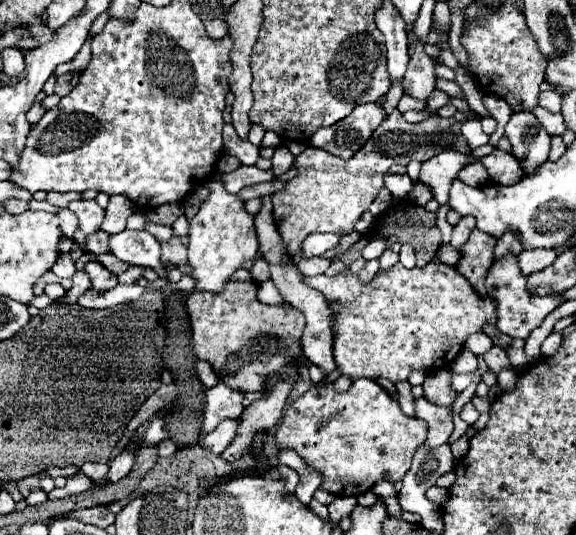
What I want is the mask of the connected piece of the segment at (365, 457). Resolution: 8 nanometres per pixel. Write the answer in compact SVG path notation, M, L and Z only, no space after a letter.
M357 379L349 391L333 391L333 383L315 383L281 417L275 431L279 449L297 451L307 465L323 473L323 489L333 495L361 495L377 481L401 481L413 453L427 439L427 425L407 417L399 403L373 379Z

